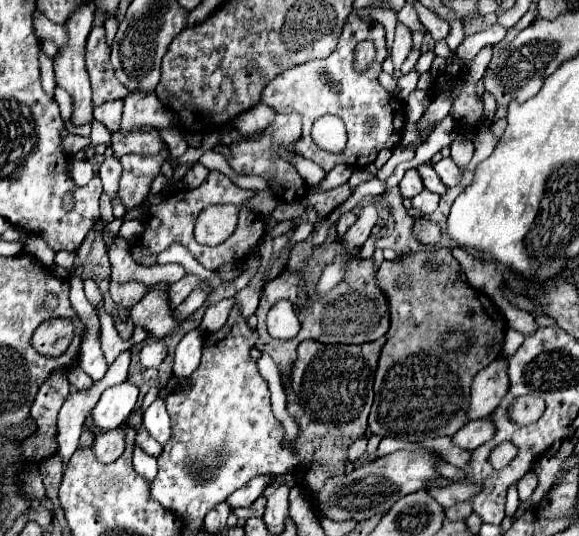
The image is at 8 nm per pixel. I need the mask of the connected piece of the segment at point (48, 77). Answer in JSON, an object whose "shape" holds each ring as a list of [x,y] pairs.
{"shape":[[[43,53],[39,55],[39,61],[41,61],[41,85],[43,85],[43,91],[47,95],[53,95],[53,89],[55,89],[55,73],[53,73],[53,59],[45,57]]]}

